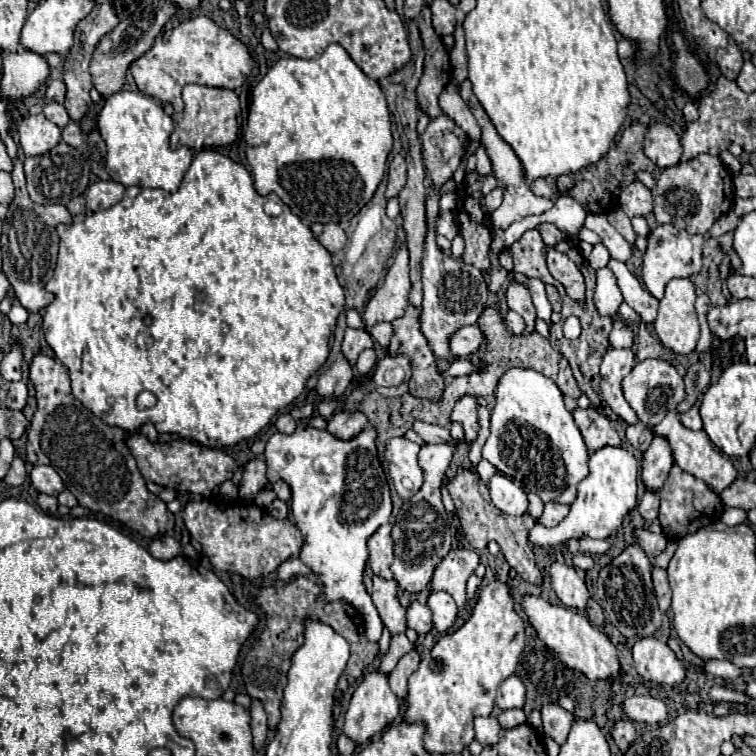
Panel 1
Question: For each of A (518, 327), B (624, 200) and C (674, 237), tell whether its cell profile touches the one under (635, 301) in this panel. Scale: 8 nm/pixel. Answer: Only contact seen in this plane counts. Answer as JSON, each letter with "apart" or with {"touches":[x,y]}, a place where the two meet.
{"A":"apart","B":"apart","C":{"touches":[647,290]}}

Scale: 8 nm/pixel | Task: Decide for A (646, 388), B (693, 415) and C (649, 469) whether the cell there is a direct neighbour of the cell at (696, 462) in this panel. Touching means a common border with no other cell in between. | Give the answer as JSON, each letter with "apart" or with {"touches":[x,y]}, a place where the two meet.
{"A":{"touches":[661,420]},"B":{"touches":[685,425]},"C":{"touches":[669,445]}}

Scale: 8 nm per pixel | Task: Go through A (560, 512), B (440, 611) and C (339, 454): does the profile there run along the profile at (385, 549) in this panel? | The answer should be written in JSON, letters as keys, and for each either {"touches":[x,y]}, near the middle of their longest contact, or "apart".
{"A":"apart","B":"apart","C":{"touches":[369,537]}}

